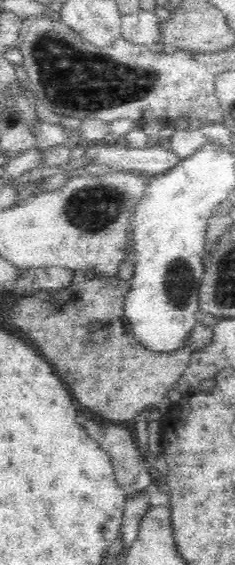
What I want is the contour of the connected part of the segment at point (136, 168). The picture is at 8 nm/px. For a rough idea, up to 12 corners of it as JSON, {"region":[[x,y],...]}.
{"region":[[112,141],[84,155],[148,177],[182,160],[166,146],[123,148]]}

